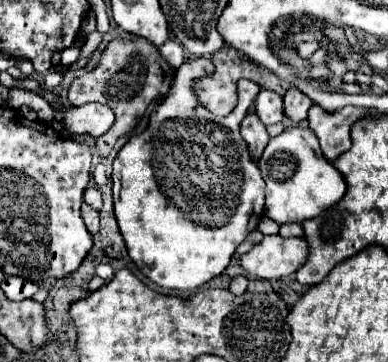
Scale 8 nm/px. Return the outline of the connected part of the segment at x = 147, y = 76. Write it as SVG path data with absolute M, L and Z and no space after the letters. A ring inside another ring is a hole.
M114 39L102 51L100 63L92 71L88 71L72 81L72 85L68 89L68 101L74 107L80 107L90 101L98 101L98 103L108 105L114 111L114 115L116 115L114 125L104 133L104 137L98 137L98 141L96 141L96 149L98 149L100 157L108 157L114 143L118 141L118 137L122 137L124 133L134 129L134 125L140 121L140 117L144 115L144 111L152 103L152 99L162 93L168 93L172 79L174 79L174 67L170 67L162 59L160 51L154 45L150 45L150 43L146 45L146 41L134 41L134 39L128 39L128 41Z

